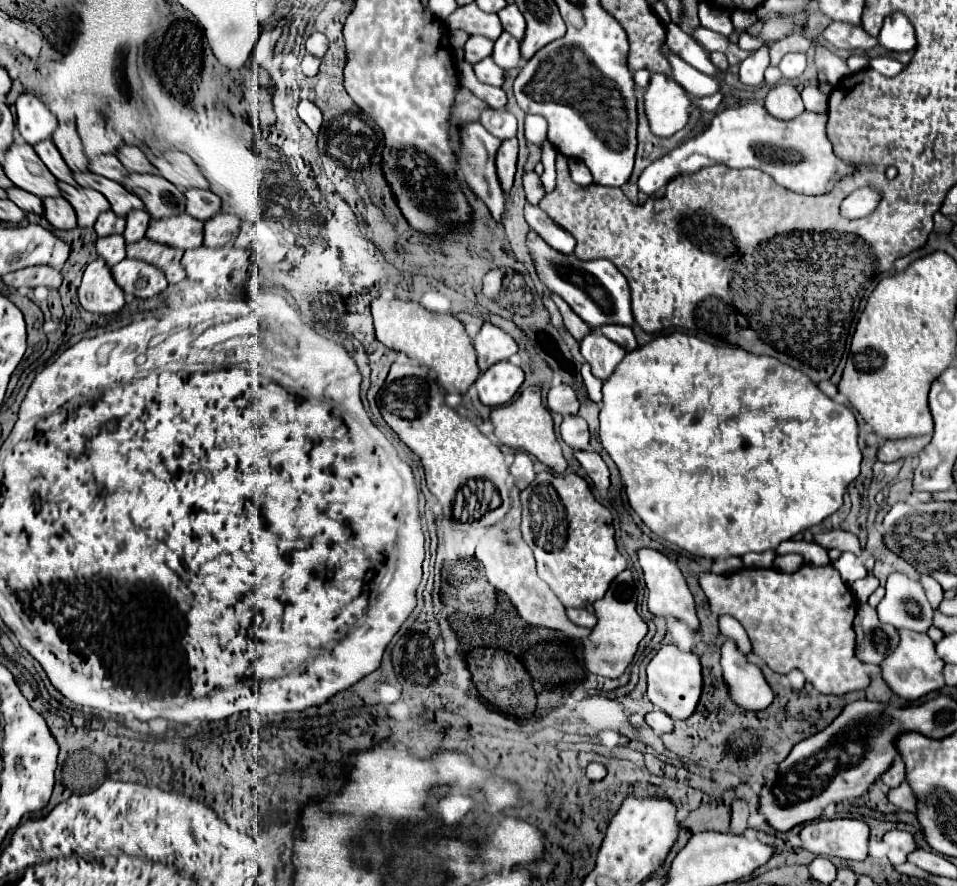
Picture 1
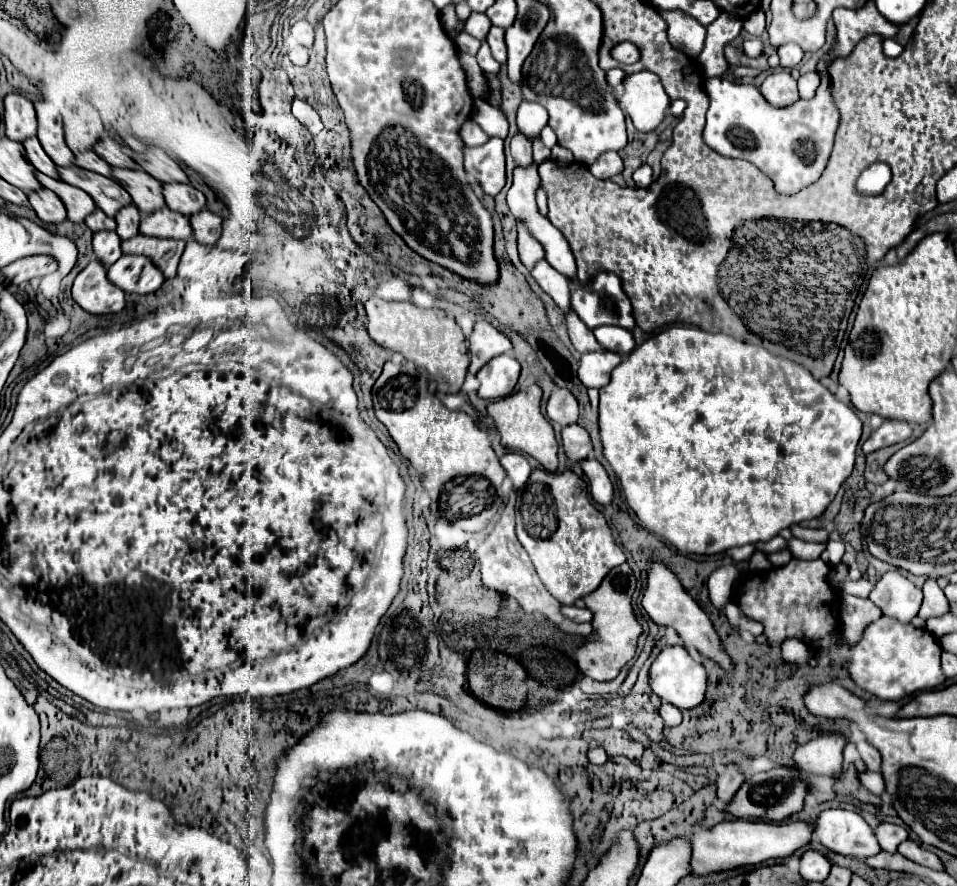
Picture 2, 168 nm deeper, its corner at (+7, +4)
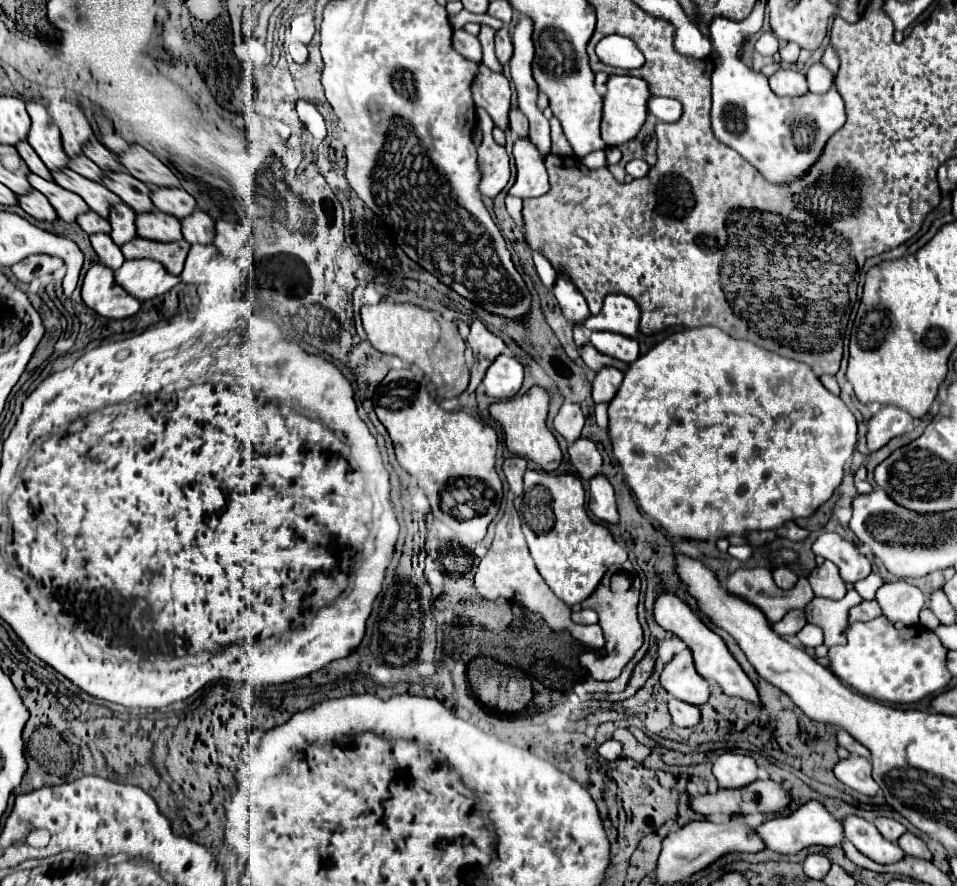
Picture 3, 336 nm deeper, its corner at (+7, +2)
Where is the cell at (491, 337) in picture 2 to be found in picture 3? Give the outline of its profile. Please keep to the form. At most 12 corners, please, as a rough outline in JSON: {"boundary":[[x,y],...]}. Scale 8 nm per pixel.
{"boundary":[[474,321],[468,345],[474,371],[468,391],[484,379],[486,369],[506,349],[482,321]]}

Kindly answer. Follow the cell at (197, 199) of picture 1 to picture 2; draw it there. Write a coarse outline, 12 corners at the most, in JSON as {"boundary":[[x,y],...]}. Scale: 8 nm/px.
{"boundary":[[192,185],[162,187],[168,209],[190,217],[206,207]]}

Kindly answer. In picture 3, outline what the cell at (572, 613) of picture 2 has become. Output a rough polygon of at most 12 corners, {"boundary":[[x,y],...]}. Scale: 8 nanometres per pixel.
{"boundary":[[590,609],[572,611],[572,621],[582,625],[598,623]]}

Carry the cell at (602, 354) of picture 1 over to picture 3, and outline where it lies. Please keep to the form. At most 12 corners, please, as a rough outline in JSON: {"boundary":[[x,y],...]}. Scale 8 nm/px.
{"boundary":[[602,367],[592,381],[596,403],[610,403],[620,383],[622,371]]}

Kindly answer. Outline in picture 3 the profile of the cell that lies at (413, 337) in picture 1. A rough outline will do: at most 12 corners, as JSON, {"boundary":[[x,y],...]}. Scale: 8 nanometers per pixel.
{"boundary":[[412,303],[360,309],[374,349],[420,367],[438,397],[470,379],[452,321]]}

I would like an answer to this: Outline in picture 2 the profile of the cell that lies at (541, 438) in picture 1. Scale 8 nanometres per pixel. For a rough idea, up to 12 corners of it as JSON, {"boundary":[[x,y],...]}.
{"boundary":[[542,389],[488,403],[504,447],[556,471],[558,443]]}

